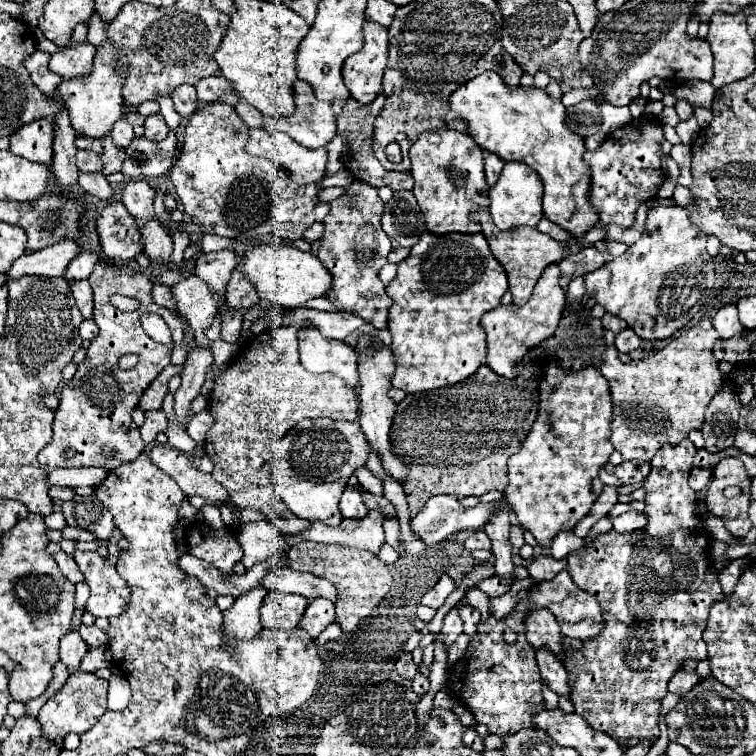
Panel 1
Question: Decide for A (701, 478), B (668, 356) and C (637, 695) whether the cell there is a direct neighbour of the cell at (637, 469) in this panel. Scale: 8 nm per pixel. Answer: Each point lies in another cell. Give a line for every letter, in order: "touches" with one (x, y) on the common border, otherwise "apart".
A: apart
B: touches (636, 459)
C: touches (649, 472)

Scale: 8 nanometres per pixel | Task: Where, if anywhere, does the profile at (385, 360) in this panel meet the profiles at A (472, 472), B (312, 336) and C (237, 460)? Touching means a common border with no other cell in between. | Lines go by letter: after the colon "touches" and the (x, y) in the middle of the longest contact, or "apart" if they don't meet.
A: touches (392, 449)
B: touches (357, 371)
C: touches (358, 404)

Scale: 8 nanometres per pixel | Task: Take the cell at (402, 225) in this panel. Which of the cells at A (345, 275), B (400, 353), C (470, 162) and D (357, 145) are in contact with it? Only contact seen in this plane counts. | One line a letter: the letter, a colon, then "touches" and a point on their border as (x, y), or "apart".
A: touches (382, 227)
B: touches (418, 239)
C: touches (419, 209)
D: touches (403, 189)

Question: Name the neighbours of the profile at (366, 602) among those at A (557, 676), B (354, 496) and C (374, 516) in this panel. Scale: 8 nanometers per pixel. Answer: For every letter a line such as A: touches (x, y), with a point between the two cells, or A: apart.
A: apart
B: apart
C: touches (333, 543)

